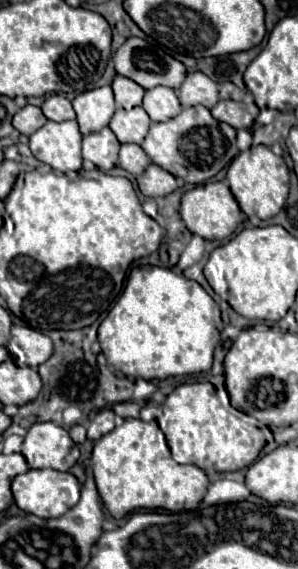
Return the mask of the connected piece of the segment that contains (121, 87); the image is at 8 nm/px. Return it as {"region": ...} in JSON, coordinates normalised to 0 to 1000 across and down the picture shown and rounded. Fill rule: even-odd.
{"region":[[[393,130],[386,141],[379,141],[379,148],[372,148],[372,155],[386,162],[393,183],[413,186],[419,193],[440,193],[446,186],[473,186],[487,158],[460,144],[446,144],[446,141]]]}

